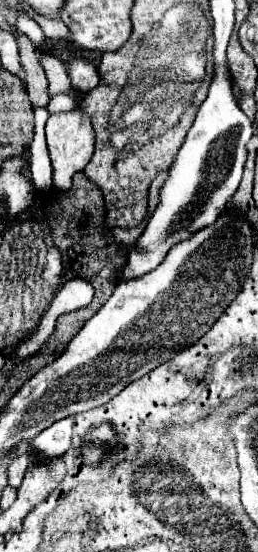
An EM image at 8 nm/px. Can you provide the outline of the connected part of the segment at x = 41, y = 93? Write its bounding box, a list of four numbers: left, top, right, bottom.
[16,33,50,107]

